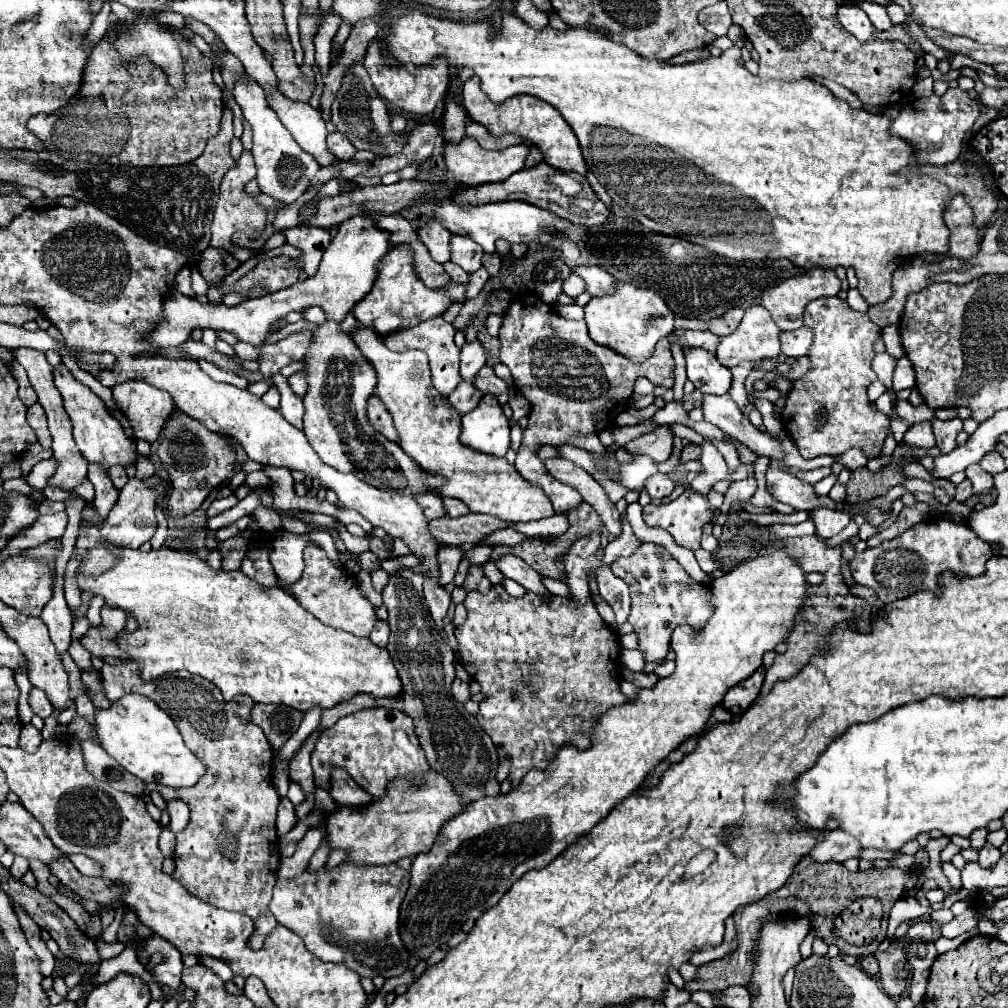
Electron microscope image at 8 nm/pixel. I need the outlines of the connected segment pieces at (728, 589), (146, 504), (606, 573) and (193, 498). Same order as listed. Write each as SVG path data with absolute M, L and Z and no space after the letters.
M783 547L769 555L747 559L723 577L713 579L711 593L715 613L707 625L699 633L693 633L689 625L679 625L673 631L671 643L675 643L675 673L659 679L653 689L641 689L635 701L627 701L623 707L611 709L599 717L591 749L579 751L573 745L565 745L549 769L527 773L521 785L511 789L507 795L483 797L469 803L457 817L443 825L431 851L419 853L413 859L411 885L401 903L399 915L401 937L413 957L429 959L443 943L447 943L453 933L461 929L461 923L467 919L479 919L509 891L517 879L531 869L547 867L579 837L589 833L601 819L605 819L615 805L637 791L647 773L659 761L663 761L685 739L703 729L713 707L723 701L727 689L753 675L761 667L763 655L787 639L795 625L795 617L803 609L803 603L811 597L805 587L805 573L799 561Z
M129 479L127 485L119 491L119 501L111 509L105 525L101 527L101 537L109 543L121 545L121 547L133 547L139 549L141 543L149 541L155 531L157 531L157 519L155 519L155 507L157 507L157 497L165 495L167 491L167 481L161 479L157 483L147 483L143 479Z
M605 565L599 569L599 595L613 607L617 623L625 623L629 617L629 607L631 607L631 597L629 597L629 589L627 583L623 579L619 579L617 575L613 575L613 571Z
M177 411L165 427L165 435L157 447L157 455L165 463L171 481L167 501L171 515L185 515L199 509L205 497L211 493L211 489L215 489L217 485L221 485L225 479L231 477L231 469L235 463L235 451L227 447L223 435L211 433L199 421Z

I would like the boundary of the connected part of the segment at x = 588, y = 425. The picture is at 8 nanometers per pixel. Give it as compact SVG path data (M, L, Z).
M535 293L513 297L499 329L499 359L511 369L515 387L531 403L529 427L523 431L523 447L517 453L515 467L525 481L543 489L557 513L575 509L583 499L575 489L555 481L545 471L541 459L533 455L533 449L539 445L561 445L573 433L599 433L613 425L615 417L627 407L637 377L647 377L655 385L673 387L669 341L673 341L673 335L659 340L647 361L633 363L605 345L595 345L587 335L585 321L563 319L555 307L543 303Z

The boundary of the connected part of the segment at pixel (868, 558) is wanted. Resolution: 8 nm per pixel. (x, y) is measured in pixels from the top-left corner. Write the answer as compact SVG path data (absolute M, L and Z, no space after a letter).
M933 519L913 525L899 537L883 541L879 547L857 553L851 561L851 573L859 585L875 589L879 601L887 605L919 591L941 591L939 577L945 571L951 571L959 579L979 577L993 556L993 547L981 541L967 523Z

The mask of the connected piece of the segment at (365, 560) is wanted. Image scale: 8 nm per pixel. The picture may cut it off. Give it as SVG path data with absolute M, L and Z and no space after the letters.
M371 551L359 553L359 555L357 555L357 561L359 561L361 569L365 569L365 571L369 571L369 573L375 571L375 569L379 569L379 561L377 561L375 553L371 553Z

